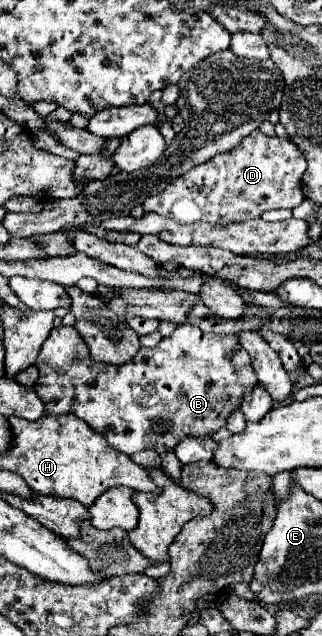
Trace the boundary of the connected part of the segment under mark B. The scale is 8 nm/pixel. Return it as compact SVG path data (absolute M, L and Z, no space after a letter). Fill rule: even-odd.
M178 325L176 331L170 335L170 337L164 337L154 349L140 349L128 363L124 365L108 365L108 363L100 363L100 361L92 361L90 357L90 349L86 345L86 341L80 337L80 333L74 329L74 327L54 327L52 333L48 335L48 341L42 345L40 353L38 353L38 359L36 359L36 367L38 367L38 381L34 385L34 391L36 395L44 401L44 407L46 407L46 413L48 415L68 415L68 413L74 413L76 417L84 419L92 431L100 433L106 437L106 441L120 453L126 453L126 455L134 455L142 449L154 449L158 453L164 453L164 451L172 451L186 435L194 435L194 437L206 437L208 433L220 429L226 425L226 419L230 417L232 411L236 411L240 407L240 401L242 401L242 395L246 391L250 391L256 383L256 373L250 365L250 355L248 351L238 343L238 335L216 335L216 333L204 333L200 331L198 327L192 327L192 325Z

